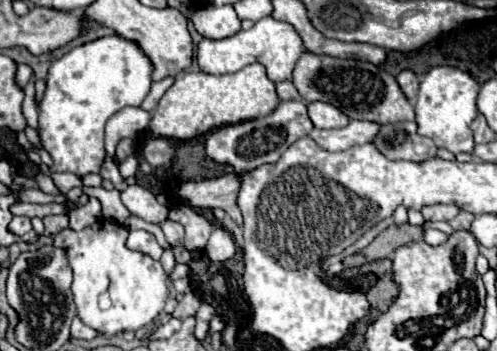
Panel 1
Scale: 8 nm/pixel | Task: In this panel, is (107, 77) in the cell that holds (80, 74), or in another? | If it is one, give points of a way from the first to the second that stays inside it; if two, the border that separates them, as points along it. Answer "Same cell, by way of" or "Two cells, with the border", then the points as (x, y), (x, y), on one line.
Same cell, by way of (94, 74)

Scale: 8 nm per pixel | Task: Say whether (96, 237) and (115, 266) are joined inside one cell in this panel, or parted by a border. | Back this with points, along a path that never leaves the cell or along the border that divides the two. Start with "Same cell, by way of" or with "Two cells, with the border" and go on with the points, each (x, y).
Same cell, by way of (104, 255)

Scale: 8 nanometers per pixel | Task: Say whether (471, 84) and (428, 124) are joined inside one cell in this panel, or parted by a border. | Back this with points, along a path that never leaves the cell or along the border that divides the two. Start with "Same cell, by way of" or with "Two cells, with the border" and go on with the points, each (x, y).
Same cell, by way of (457, 104)

